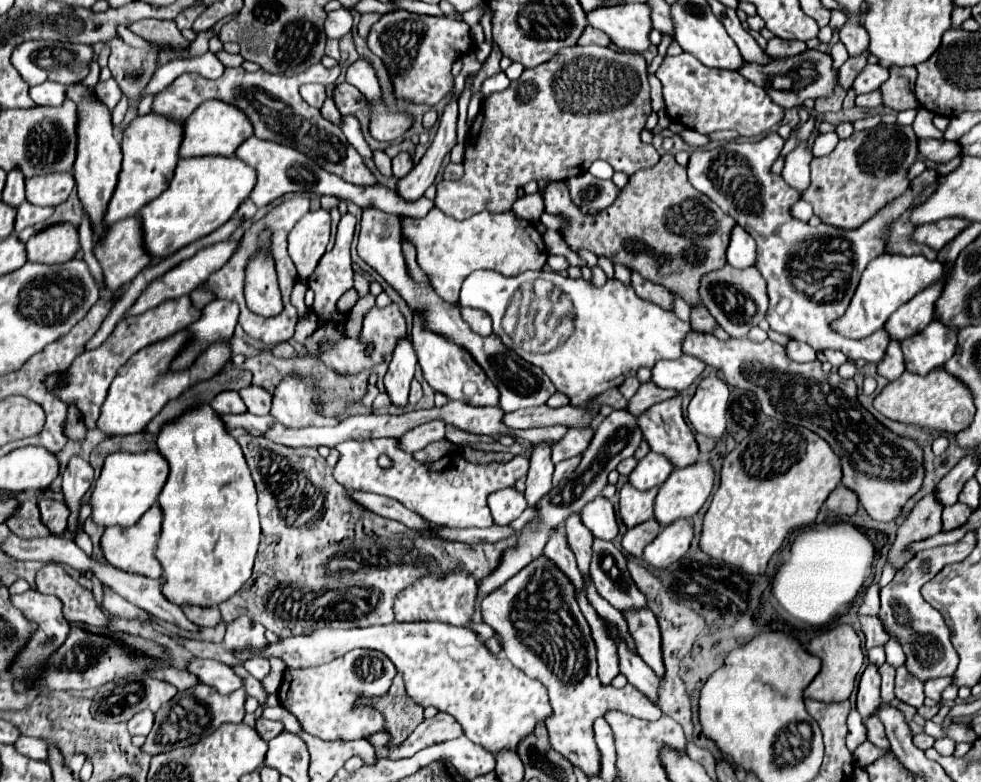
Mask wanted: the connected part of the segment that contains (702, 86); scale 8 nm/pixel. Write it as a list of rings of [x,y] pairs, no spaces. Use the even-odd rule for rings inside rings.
[[[688,53],[664,57],[656,77],[664,85],[664,101],[670,119],[704,135],[734,129],[738,135],[760,137],[784,117],[784,109],[778,107],[762,87],[750,83],[738,71],[714,71]]]

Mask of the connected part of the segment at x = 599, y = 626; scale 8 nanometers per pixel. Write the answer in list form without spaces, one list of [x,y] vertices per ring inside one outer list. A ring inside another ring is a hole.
[[[578,593],[576,595],[580,609],[584,613],[584,617],[588,619],[590,627],[592,627],[592,637],[596,641],[596,649],[598,649],[598,675],[600,681],[604,685],[608,685],[620,671],[618,671],[618,653],[616,653],[616,645],[612,641],[612,637],[608,635],[606,625],[602,623],[602,619],[598,617],[598,613],[594,611],[594,607],[588,603],[586,593]]]

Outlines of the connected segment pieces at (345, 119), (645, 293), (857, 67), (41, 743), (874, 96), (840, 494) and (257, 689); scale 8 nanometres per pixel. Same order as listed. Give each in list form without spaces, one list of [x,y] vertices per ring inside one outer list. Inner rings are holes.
[[[342,115],[342,133],[346,135],[346,139],[350,141],[350,145],[354,145],[358,149],[358,153],[368,159],[372,157],[372,149],[370,145],[366,143],[364,135],[362,135],[362,127],[360,127],[360,121],[354,117],[354,115]]]
[[[632,271],[632,287],[638,293],[638,297],[652,301],[664,309],[672,309],[672,293],[666,291],[662,285],[658,283],[650,283],[648,279],[642,279],[642,275],[638,275],[636,271]]]
[[[864,51],[862,55],[848,57],[848,61],[840,67],[840,85],[844,89],[850,89],[852,87],[852,81],[856,79],[856,75],[866,67],[868,57],[870,57],[870,51]]]
[[[20,735],[18,737],[18,743],[14,743],[14,747],[20,753],[24,753],[24,755],[28,755],[32,759],[42,759],[42,757],[48,759],[48,745],[46,745],[44,739],[34,739],[34,737]]]
[[[872,91],[872,93],[864,93],[856,97],[856,105],[858,107],[878,107],[882,103],[882,93],[880,91]]]
[[[838,485],[838,487],[830,493],[830,497],[826,499],[826,507],[828,507],[828,511],[832,511],[832,513],[836,513],[836,515],[850,517],[850,515],[854,515],[856,509],[858,509],[858,497],[854,495],[854,491]]]
[[[236,665],[234,671],[244,679],[247,695],[255,697],[259,701],[260,705],[263,705],[268,697],[268,693],[263,688],[261,682],[252,677],[247,671],[244,671],[242,665]]]

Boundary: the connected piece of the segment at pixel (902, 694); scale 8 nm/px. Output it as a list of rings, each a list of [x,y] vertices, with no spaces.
[[[906,667],[896,669],[896,697],[916,709],[924,703],[924,683],[920,679],[914,679]]]

